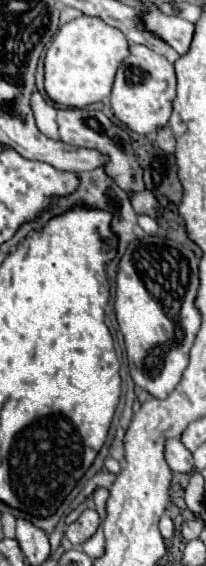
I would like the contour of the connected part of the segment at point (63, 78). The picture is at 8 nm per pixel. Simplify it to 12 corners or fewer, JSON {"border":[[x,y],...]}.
{"border":[[98,17],[60,27],[44,89],[64,107],[104,101],[128,39]]}

